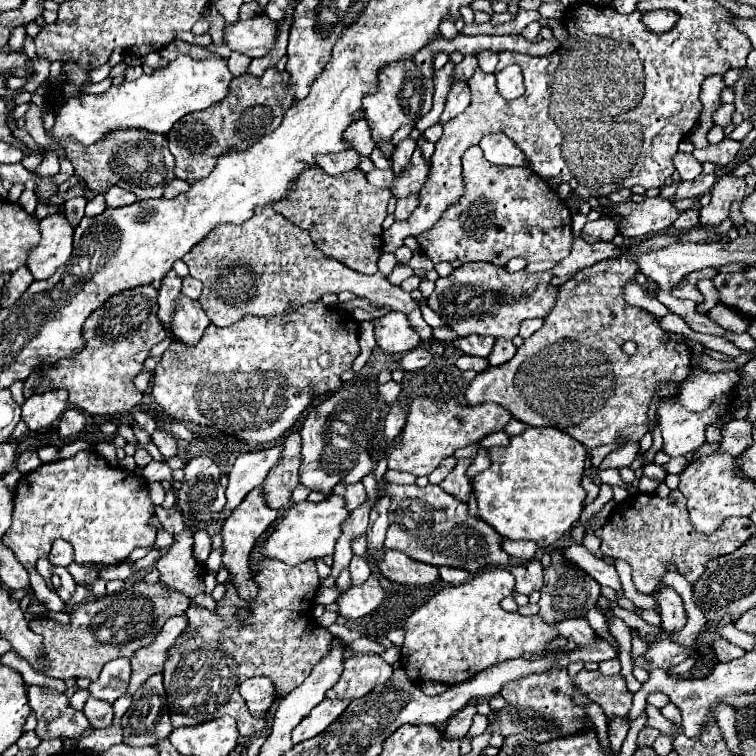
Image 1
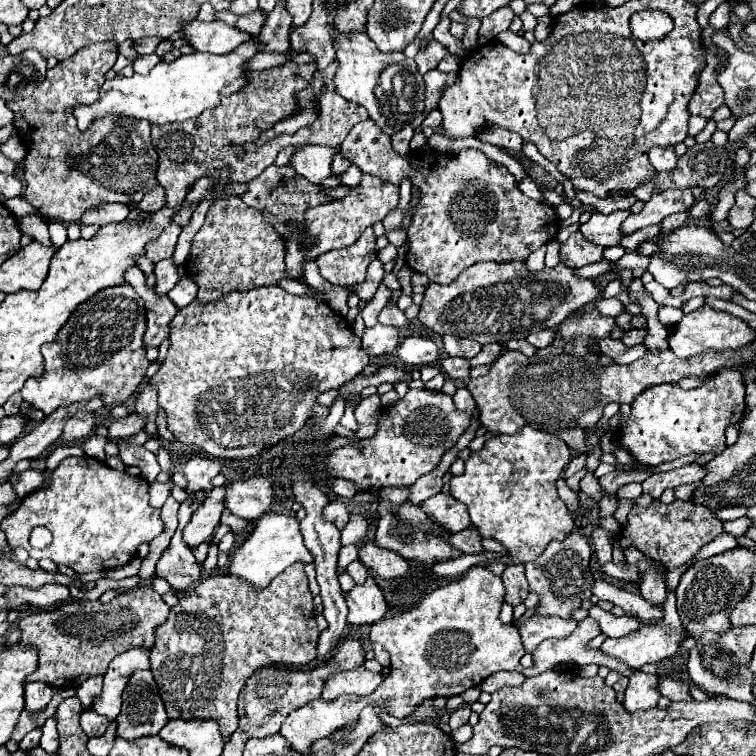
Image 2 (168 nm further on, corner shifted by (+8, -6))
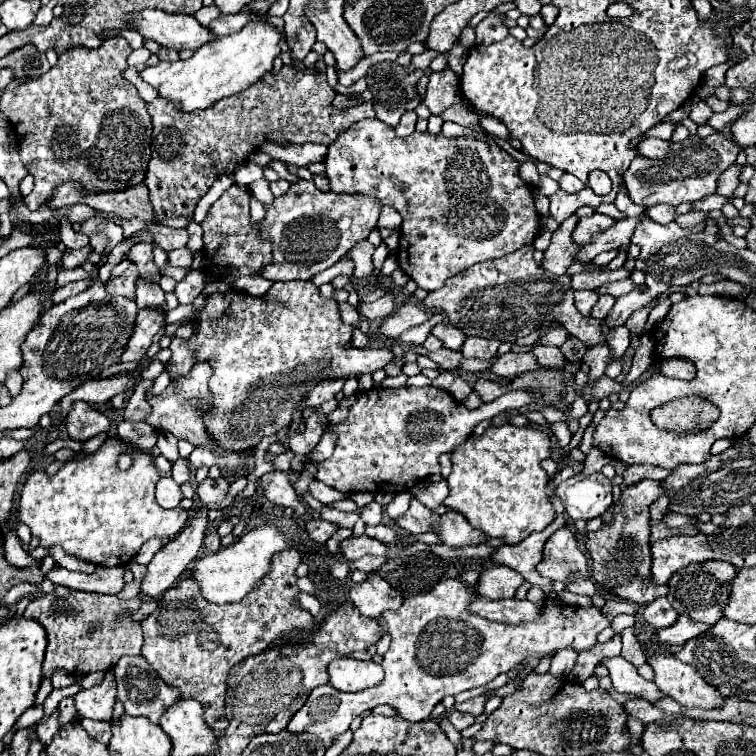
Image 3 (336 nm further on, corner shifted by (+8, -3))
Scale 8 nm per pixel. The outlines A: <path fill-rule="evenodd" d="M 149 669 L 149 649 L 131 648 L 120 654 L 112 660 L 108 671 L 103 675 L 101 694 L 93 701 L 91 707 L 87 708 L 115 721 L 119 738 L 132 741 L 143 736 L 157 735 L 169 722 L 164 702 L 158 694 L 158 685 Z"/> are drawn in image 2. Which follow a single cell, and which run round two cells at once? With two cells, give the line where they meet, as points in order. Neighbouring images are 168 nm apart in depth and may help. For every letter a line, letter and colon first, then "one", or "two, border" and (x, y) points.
A: two, border (148, 670), (136, 669), (127, 679), (120, 696), (120, 710), (115, 720)

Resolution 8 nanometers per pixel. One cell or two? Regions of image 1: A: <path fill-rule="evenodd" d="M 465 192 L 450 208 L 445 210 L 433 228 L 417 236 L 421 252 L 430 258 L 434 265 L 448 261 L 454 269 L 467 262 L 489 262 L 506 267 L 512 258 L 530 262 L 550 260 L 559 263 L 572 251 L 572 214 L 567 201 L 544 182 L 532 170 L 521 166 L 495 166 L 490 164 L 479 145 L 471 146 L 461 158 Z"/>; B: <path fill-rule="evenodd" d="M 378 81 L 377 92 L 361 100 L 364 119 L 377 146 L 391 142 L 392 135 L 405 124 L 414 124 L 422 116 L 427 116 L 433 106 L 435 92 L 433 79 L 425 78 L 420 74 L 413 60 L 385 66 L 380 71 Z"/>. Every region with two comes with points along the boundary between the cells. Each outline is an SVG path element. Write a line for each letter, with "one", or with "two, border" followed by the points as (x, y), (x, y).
A: one
B: one

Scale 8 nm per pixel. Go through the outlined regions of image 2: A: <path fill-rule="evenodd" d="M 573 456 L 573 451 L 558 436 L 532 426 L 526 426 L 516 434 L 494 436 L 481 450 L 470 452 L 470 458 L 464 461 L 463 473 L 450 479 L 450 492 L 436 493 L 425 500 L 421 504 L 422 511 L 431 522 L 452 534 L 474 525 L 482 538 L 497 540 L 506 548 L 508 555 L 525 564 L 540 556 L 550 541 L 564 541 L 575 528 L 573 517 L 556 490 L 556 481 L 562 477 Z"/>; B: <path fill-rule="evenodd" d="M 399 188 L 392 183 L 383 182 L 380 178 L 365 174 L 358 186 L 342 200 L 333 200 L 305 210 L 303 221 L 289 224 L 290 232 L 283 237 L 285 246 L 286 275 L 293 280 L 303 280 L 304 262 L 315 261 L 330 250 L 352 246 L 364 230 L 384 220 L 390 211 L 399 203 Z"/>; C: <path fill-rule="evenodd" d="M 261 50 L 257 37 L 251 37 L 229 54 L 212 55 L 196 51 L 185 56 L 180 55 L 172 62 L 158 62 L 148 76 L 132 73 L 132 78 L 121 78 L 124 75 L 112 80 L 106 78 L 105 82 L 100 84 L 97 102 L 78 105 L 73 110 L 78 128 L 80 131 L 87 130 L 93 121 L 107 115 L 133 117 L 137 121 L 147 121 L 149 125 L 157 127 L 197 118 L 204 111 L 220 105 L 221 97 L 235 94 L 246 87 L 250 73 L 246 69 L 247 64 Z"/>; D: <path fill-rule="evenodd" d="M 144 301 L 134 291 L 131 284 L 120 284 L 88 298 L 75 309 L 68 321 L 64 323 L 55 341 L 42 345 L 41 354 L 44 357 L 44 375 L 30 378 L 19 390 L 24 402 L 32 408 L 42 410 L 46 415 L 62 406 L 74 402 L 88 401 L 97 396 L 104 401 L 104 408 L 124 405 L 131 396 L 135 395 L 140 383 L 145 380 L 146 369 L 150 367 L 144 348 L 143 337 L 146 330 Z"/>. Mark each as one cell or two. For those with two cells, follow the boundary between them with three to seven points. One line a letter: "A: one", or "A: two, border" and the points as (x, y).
A: two, border (449, 492), (466, 507), (472, 524)
B: one
C: one
D: one

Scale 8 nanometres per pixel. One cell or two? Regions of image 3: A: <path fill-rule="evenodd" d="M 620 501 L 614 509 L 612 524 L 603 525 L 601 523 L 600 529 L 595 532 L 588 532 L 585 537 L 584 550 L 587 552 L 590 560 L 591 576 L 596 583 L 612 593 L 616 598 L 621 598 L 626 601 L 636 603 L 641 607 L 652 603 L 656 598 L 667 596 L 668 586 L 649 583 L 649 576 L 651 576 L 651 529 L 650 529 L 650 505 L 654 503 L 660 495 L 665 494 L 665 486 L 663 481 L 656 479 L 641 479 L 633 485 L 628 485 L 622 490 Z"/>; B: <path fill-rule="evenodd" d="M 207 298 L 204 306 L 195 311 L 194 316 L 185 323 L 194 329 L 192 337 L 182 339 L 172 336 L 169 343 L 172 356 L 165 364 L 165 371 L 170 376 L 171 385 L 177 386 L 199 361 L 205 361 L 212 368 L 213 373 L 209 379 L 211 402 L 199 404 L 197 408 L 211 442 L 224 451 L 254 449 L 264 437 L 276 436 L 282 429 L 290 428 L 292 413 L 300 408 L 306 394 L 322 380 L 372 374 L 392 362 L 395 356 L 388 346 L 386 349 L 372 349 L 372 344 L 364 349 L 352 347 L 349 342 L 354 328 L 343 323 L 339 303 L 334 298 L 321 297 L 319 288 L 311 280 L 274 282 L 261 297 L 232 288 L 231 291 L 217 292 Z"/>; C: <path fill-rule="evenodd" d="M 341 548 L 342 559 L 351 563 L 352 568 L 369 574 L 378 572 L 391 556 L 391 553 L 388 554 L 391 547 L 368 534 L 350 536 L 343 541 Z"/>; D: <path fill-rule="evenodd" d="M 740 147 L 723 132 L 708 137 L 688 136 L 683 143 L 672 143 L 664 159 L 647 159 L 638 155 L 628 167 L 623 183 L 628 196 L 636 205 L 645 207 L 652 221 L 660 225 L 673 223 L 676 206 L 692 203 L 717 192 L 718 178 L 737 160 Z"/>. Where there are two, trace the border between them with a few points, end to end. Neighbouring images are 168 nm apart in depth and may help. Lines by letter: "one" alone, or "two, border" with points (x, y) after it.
A: one
B: one
C: two, border (387, 559), (383, 556), (365, 554), (356, 558), (351, 564)
D: two, border (675, 206), (667, 202), (658, 202), (646, 209)

